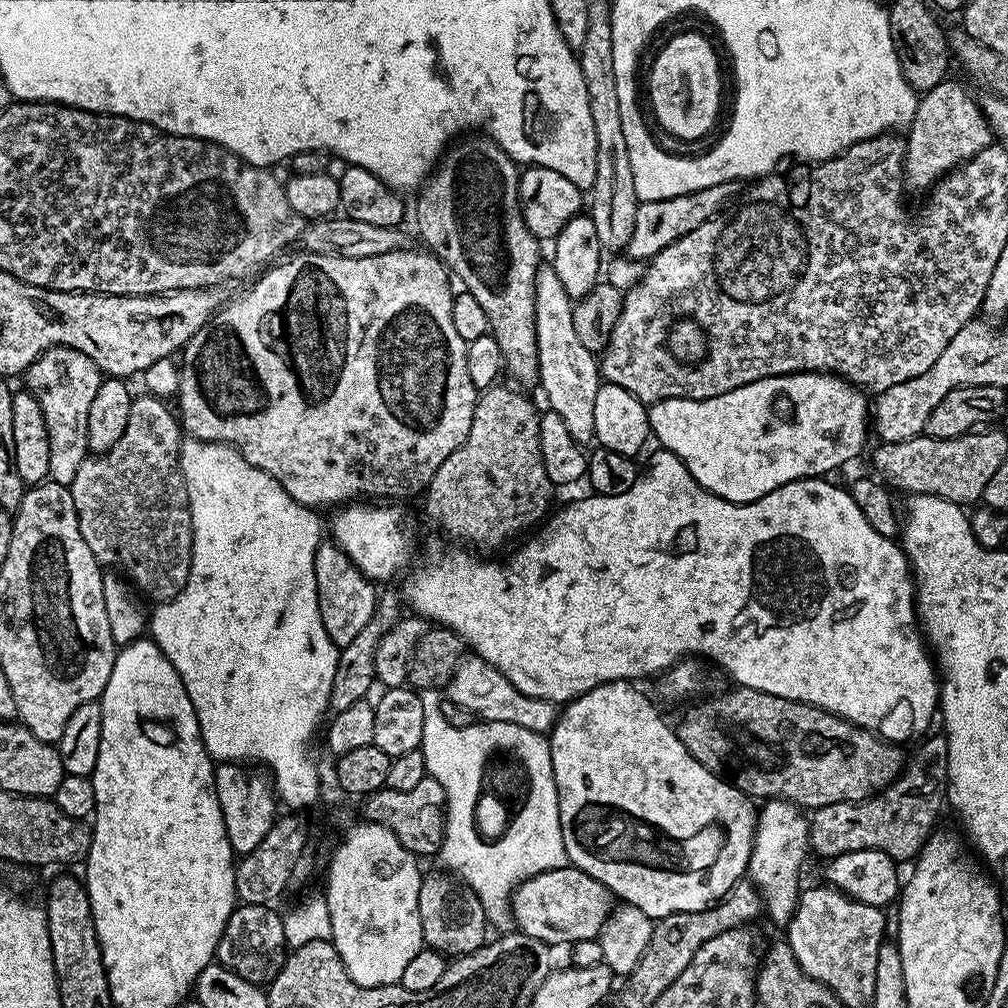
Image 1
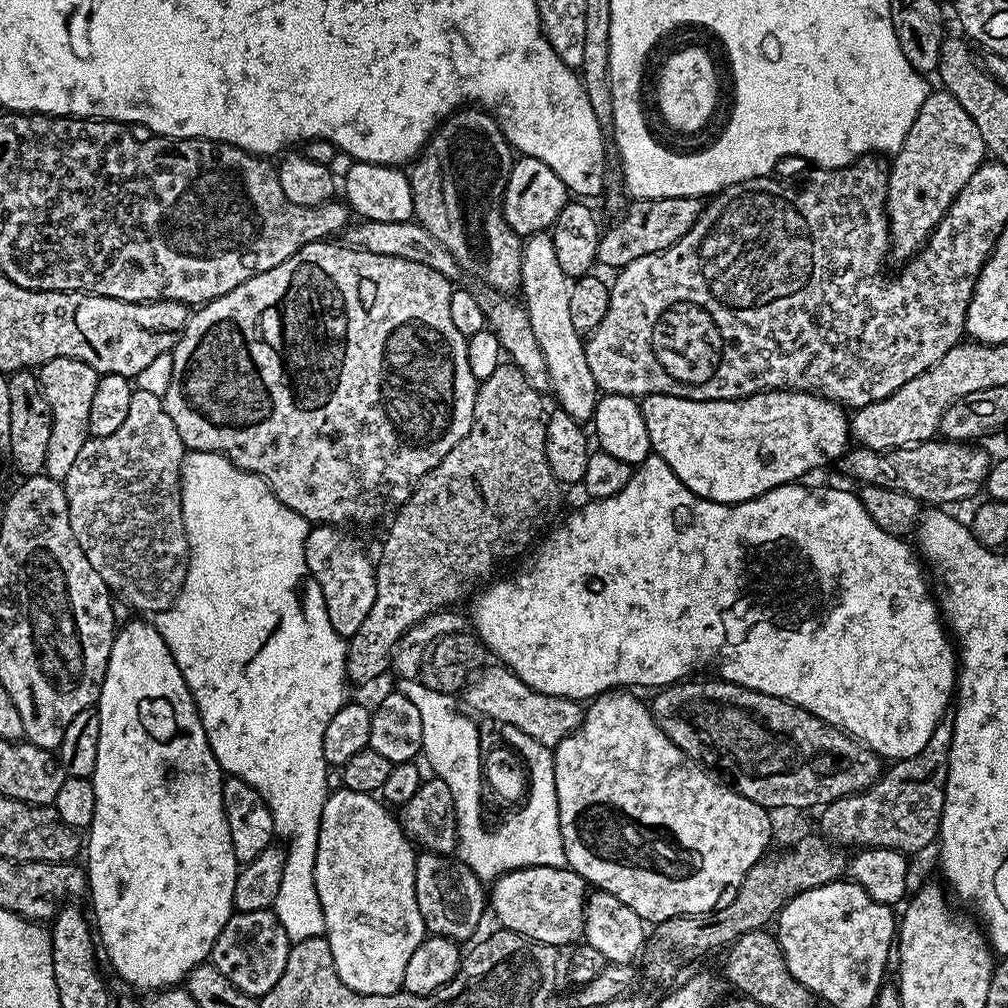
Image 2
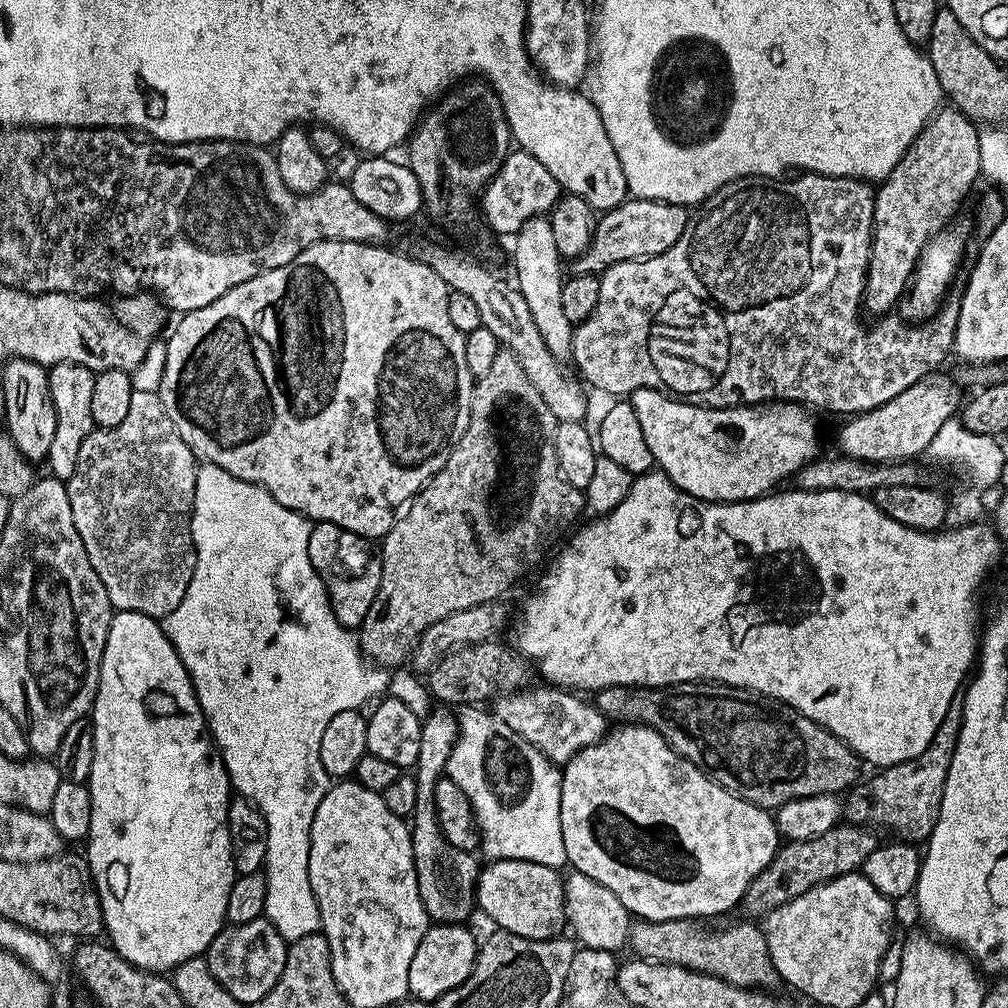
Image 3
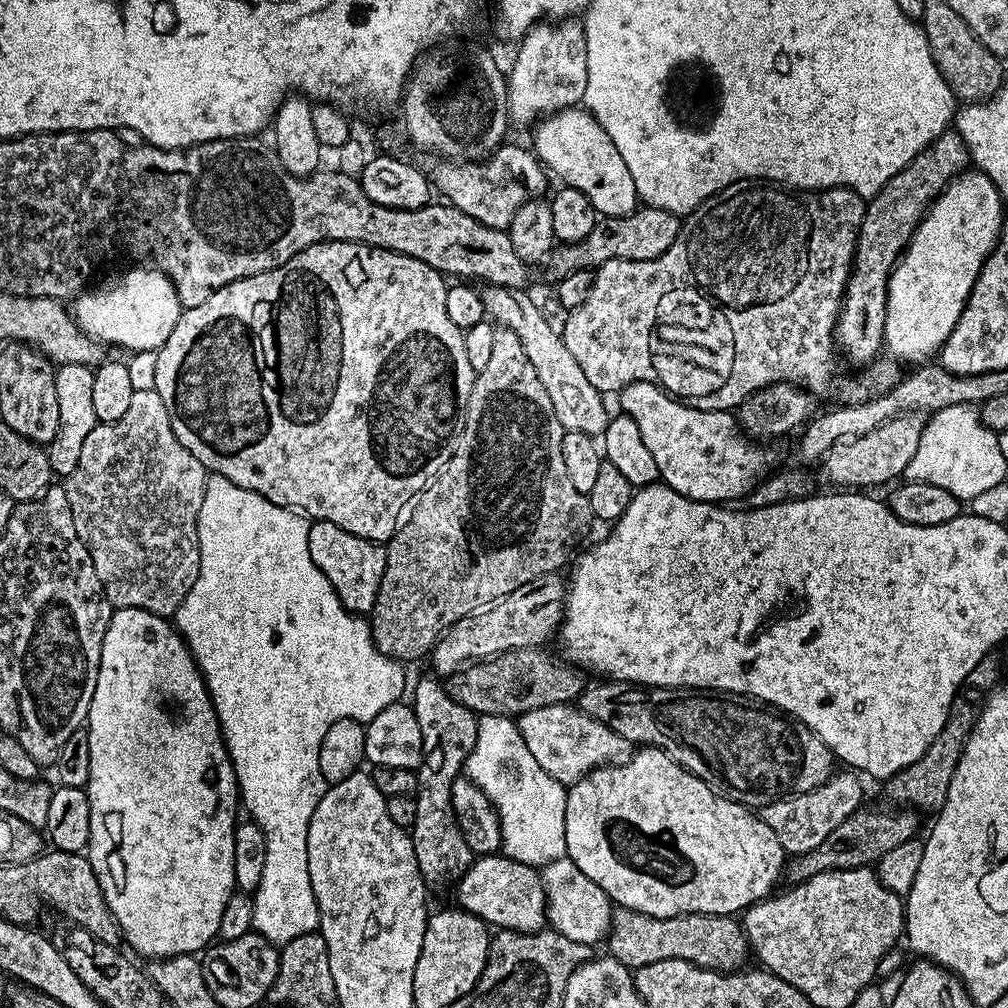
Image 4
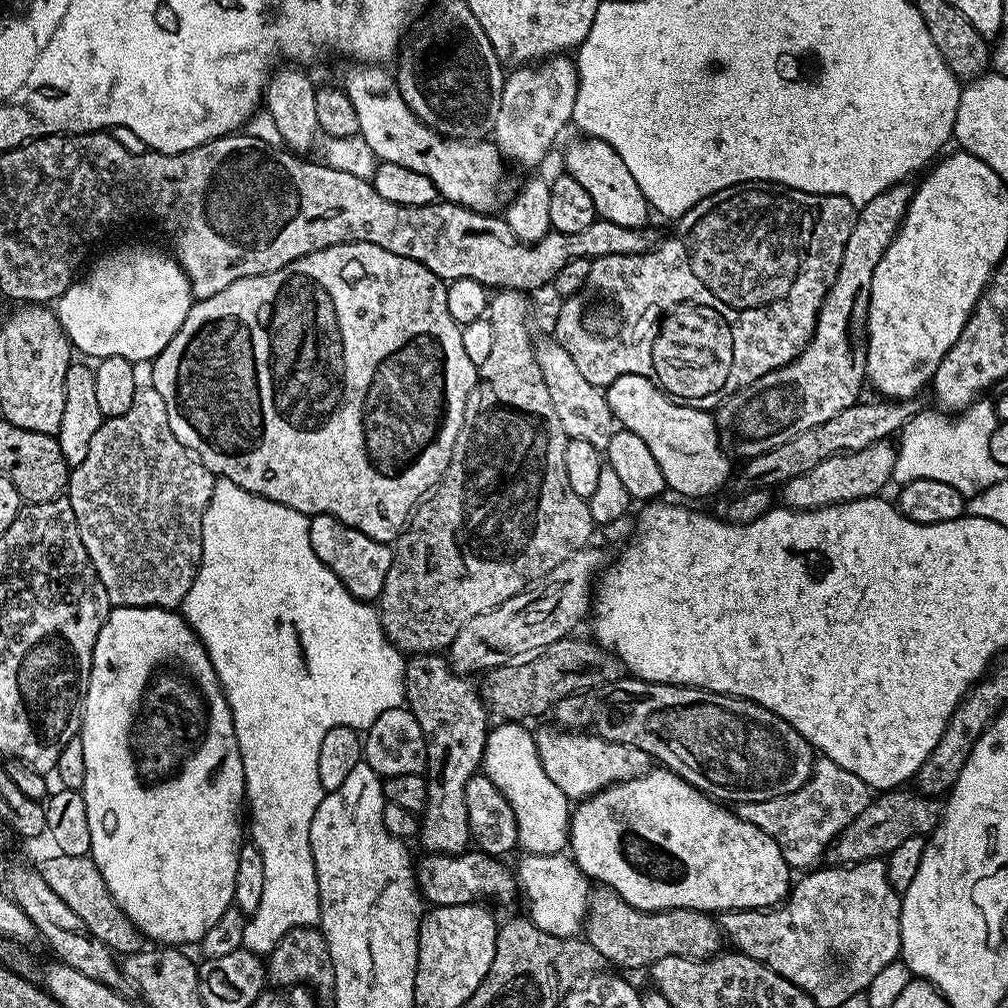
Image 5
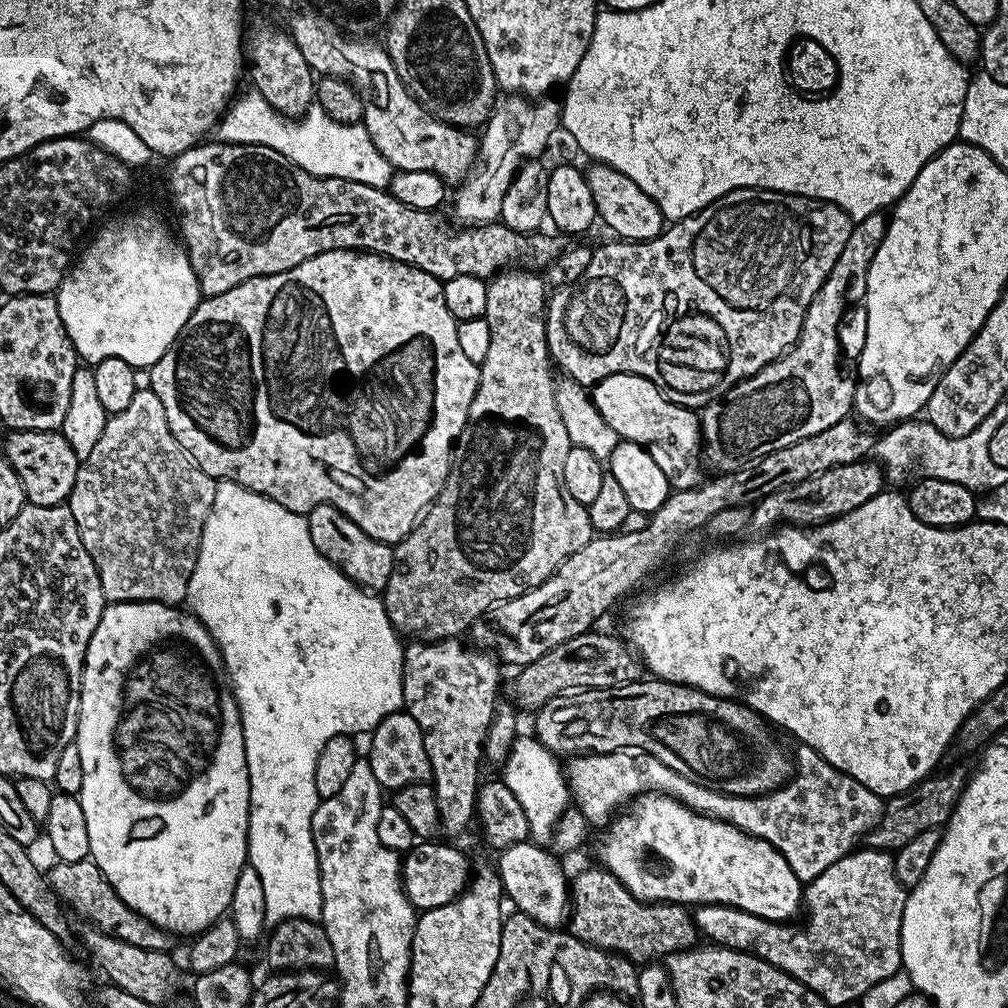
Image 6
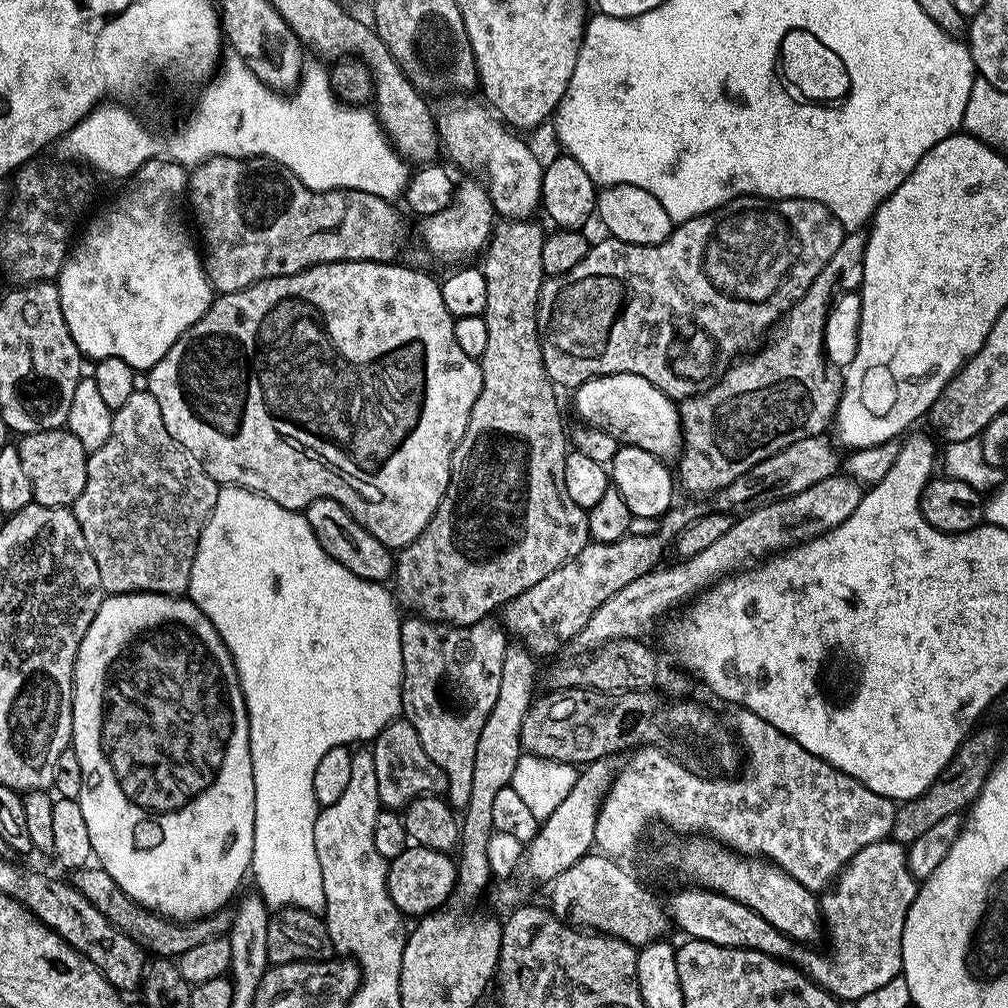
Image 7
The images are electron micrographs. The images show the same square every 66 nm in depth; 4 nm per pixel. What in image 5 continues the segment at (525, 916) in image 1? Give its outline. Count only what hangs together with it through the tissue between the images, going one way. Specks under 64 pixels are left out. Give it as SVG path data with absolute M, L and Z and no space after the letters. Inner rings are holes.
M469 850L458 856L424 854L421 857L421 860L419 857L414 864L416 887L419 888L421 897L429 905L475 904L481 898L485 901L497 900L500 904L508 904L515 896L517 899L516 877L513 869L504 865L503 859L488 856L479 850ZM480 896L485 896L485 898Z

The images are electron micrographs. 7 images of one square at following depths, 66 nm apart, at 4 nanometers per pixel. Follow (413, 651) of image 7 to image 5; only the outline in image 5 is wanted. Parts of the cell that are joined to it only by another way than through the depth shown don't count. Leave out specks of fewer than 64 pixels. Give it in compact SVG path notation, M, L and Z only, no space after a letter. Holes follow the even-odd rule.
M440 654L413 655L404 669L406 706L418 718L418 726L422 726L428 755L428 789L418 837L418 844L428 854L458 856L469 851L472 844L470 822L466 818L466 782L477 775L484 759L490 713L477 685L468 680L471 679L453 670Z

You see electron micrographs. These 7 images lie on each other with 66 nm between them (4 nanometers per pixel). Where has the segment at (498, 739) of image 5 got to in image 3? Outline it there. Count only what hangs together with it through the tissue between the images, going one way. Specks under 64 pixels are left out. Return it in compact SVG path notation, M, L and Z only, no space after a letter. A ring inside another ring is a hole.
M464 706L459 709L458 719L460 721L460 736L456 739L456 745L452 748L452 753L448 759L446 769L447 779L452 780L466 794L466 798L472 807L472 813L476 816L476 826L480 829L480 847L481 853L488 855L489 861L507 860L509 858L519 858L538 862L542 866L562 866L568 864L568 855L566 854L566 842L560 840L560 774L561 769L545 759L540 754L533 754L528 760L532 764L532 792L528 792L528 800L524 804L516 804L516 808L500 808L496 804L496 796L484 788L484 772L480 772L480 752L484 752L485 736L492 731L493 717L480 712L479 707Z

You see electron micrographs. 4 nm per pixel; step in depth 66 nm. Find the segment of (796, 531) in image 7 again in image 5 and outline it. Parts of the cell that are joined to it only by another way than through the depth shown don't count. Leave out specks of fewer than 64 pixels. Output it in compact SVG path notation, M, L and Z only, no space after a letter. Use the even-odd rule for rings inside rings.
M879 440L869 448L831 456L826 462L818 462L814 470L787 480L782 486L783 503L789 508L824 508L828 504L845 504L883 493L880 491L893 479L896 451L888 440Z

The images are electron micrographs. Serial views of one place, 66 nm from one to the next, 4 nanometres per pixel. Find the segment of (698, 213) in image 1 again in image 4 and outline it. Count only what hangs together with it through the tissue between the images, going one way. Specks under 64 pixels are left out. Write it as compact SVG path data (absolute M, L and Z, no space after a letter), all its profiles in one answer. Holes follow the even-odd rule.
M647 206L637 207L635 212L625 216L605 216L597 219L594 230L582 238L582 242L569 244L557 243L549 252L544 276L551 282L558 282L566 278L566 274L574 274L577 270L593 270L601 268L611 260L653 260L658 258L674 242L680 233L681 217L674 212L667 212L661 208Z

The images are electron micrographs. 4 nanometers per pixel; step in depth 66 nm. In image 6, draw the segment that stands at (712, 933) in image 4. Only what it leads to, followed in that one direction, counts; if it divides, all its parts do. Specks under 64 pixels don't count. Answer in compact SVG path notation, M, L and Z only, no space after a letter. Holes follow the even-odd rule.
M595 867L578 873L576 880L574 876L570 888L574 897L570 928L577 938L633 962L656 962L671 952L685 952L697 943L696 921L685 905L639 900L607 868Z

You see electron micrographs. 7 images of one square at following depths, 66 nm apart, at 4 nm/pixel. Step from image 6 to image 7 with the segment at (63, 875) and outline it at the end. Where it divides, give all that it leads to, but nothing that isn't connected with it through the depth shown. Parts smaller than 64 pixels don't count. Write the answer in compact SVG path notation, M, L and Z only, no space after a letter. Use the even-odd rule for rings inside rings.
M99 866L77 868L71 876L73 888L80 891L114 927L122 930L126 938L156 958L179 958L186 954L186 950L206 942L206 938L225 935L232 926L232 917L224 910L213 912L211 916L204 916L200 920L169 920L158 912L151 912L146 906L134 902L134 898L130 898L130 894L126 894L126 890L122 890L122 886L118 886L118 882L114 882L114 878L110 878L110 874L106 874L106 870Z

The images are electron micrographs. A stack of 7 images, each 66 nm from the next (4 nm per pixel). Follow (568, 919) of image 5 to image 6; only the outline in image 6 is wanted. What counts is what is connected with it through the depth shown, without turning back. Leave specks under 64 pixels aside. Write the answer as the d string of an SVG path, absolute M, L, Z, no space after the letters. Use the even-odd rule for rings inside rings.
M535 842L512 844L499 853L498 871L503 895L513 900L515 911L525 912L547 928L560 928L570 916L570 880L551 860L549 849Z

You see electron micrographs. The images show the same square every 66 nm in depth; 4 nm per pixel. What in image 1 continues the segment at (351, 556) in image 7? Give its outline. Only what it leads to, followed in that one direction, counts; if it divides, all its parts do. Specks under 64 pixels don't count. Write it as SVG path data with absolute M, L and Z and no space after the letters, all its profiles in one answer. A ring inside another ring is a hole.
M322 542L314 554L314 582L316 583L316 593L318 594L318 610L322 614L322 626L326 626L326 634L330 634L330 642L336 644L337 649L350 646L354 642L354 637L370 622L370 618L376 609L378 599L378 588L373 581L354 566L345 552L338 547L335 542Z

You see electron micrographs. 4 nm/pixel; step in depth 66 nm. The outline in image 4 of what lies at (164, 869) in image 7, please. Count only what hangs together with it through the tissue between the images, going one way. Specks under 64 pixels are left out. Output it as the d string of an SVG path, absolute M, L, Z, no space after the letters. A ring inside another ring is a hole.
M117 608L113 611L112 616L108 619L108 629L104 635L102 642L102 650L100 651L100 665L98 666L98 678L94 686L94 698L90 702L90 710L86 721L88 729L88 741L90 742L90 778L88 779L88 801L90 802L90 838L86 855L90 866L94 870L94 874L98 878L98 886L102 886L102 894L106 898L106 906L110 906L110 914L114 914L114 918L120 927L120 935L125 945L129 944L135 955L152 956L153 961L165 960L167 956L190 956L200 954L205 951L219 937L220 923L222 922L222 910L226 910L226 902L233 896L236 888L236 879L234 878L234 830L238 823L238 817L232 811L235 810L236 804L238 808L238 789L236 786L236 771L232 768L232 760L228 757L228 747L224 744L224 735L220 733L220 720L216 717L212 706L208 689L204 683L204 677L200 674L195 660L192 659L191 652L186 650L186 645L178 635L175 627L165 617L155 616L152 612L147 612L141 608Z

